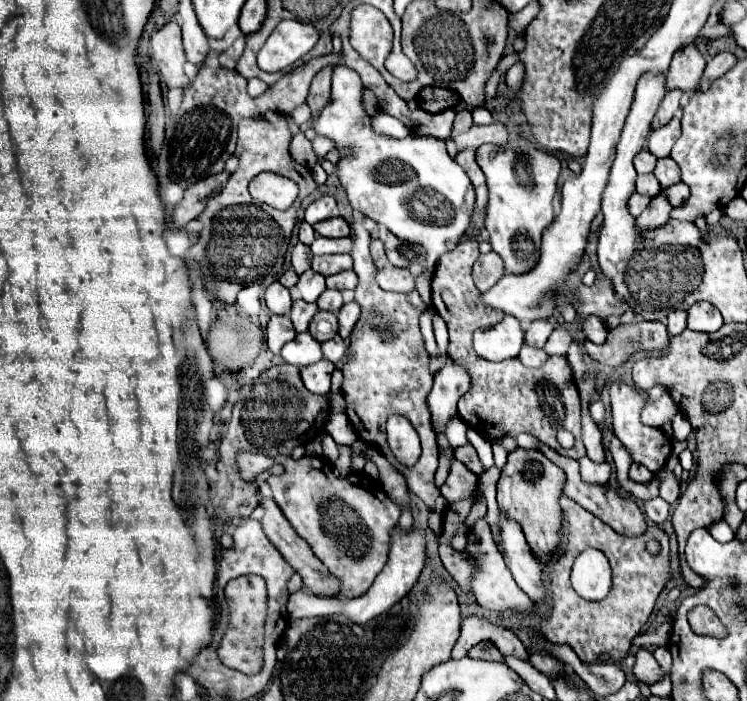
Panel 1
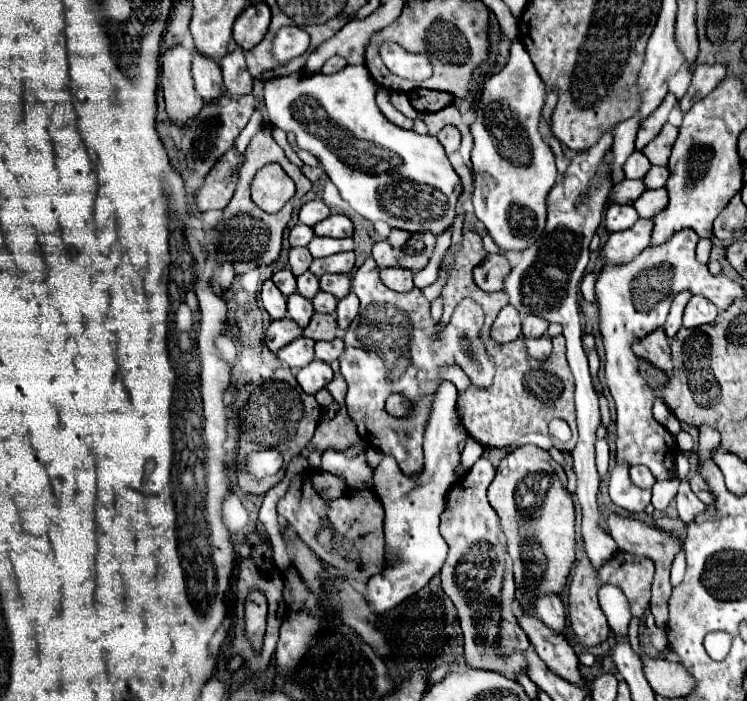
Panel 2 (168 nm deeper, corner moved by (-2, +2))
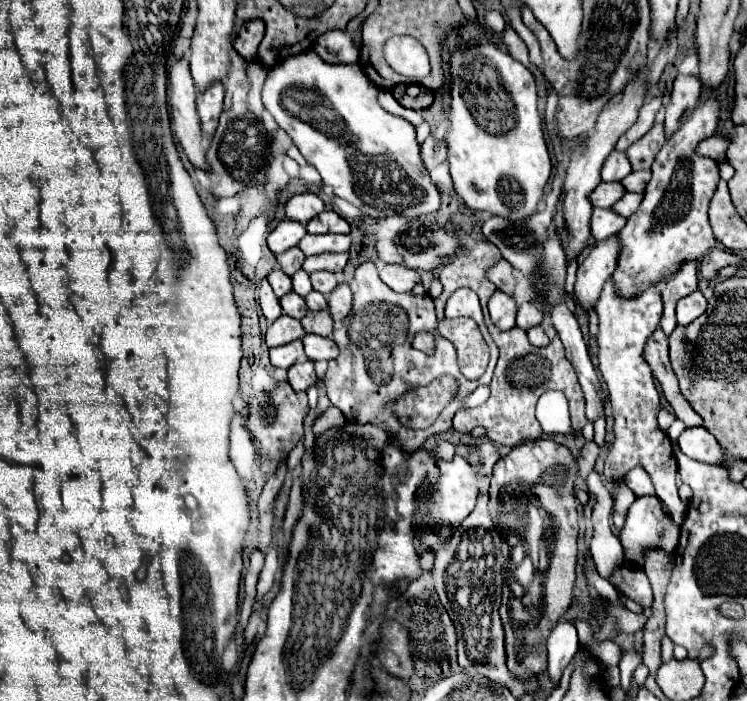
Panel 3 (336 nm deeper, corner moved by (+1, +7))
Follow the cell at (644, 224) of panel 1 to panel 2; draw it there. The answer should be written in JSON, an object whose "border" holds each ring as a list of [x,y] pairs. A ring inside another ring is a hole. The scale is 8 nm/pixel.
{"border":[[[639,219],[631,229],[611,233],[603,247],[605,263],[625,263],[639,255],[651,241],[651,219]]]}

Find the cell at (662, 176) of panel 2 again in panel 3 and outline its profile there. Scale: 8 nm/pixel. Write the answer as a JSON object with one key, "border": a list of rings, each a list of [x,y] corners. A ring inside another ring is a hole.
{"border":[[[642,170],[642,172],[628,174],[624,180],[620,180],[620,184],[624,184],[626,192],[644,192],[648,180],[650,180],[650,172]]]}

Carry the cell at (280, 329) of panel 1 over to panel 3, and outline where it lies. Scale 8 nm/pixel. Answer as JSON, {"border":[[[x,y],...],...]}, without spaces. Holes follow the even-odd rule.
{"border":[[[282,314],[278,320],[274,320],[274,322],[268,326],[266,344],[268,344],[270,348],[284,346],[284,344],[290,344],[290,342],[294,342],[294,340],[300,340],[304,334],[306,334],[306,332],[304,332],[300,320]]]}

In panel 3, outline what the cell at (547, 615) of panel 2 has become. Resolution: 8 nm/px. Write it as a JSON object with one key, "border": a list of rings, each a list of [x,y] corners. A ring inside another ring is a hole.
{"border":[[[560,620],[548,638],[548,678],[552,684],[558,684],[564,668],[570,664],[572,656],[578,650],[578,634],[576,628],[566,622]]]}

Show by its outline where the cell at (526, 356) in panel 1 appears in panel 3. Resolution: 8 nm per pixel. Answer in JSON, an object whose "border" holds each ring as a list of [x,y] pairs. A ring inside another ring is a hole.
{"border":[[[534,326],[534,328],[530,328],[530,330],[528,330],[528,338],[530,338],[530,344],[534,344],[534,346],[546,346],[546,344],[550,342],[548,336],[544,334],[542,326]]]}

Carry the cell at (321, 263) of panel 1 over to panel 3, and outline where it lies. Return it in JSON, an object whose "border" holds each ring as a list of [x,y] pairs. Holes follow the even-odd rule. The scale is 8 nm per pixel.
{"border":[[[316,254],[312,258],[306,258],[302,270],[312,274],[318,270],[328,270],[328,272],[342,272],[348,262],[348,254]]]}

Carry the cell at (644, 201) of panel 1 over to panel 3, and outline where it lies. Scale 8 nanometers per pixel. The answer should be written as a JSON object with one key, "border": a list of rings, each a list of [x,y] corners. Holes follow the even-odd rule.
{"border":[[[594,208],[592,218],[590,218],[590,232],[592,236],[600,242],[606,240],[608,236],[620,232],[626,224],[626,218],[618,216],[616,212],[608,210],[608,208]]]}

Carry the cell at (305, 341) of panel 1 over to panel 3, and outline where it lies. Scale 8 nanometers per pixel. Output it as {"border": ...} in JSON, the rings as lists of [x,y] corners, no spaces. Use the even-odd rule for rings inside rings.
{"border":[[[296,340],[292,344],[286,344],[286,346],[270,348],[270,364],[274,368],[290,368],[292,364],[296,364],[302,358],[304,358],[304,350],[302,350],[300,340]]]}

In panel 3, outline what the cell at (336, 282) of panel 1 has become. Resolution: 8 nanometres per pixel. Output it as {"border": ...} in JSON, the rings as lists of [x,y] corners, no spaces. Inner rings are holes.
{"border":[[[314,272],[310,274],[310,282],[312,282],[312,288],[324,296],[328,296],[338,286],[338,280],[332,272]]]}

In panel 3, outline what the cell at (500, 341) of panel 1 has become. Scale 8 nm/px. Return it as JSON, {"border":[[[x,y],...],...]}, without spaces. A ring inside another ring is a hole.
{"border":[[[496,290],[492,294],[492,298],[488,300],[488,310],[490,310],[490,318],[492,322],[500,328],[500,330],[510,330],[512,326],[516,326],[516,302],[512,296]]]}

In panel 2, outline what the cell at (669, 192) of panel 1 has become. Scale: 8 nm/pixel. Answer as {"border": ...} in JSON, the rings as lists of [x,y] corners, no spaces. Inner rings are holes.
{"border":[[[649,189],[645,191],[633,207],[637,209],[639,217],[653,217],[655,213],[661,213],[667,207],[667,189]]]}

